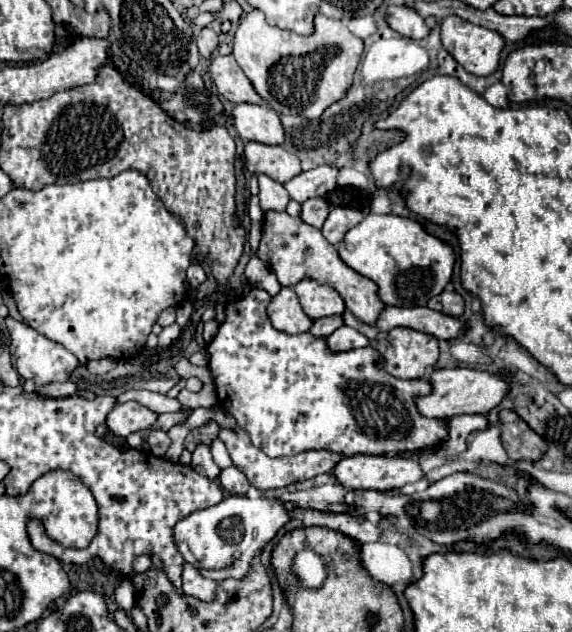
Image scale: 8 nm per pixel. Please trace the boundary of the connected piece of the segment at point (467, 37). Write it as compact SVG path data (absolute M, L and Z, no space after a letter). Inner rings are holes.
M447 16L441 24L445 50L471 74L489 76L499 66L505 40L495 30L475 26L459 16Z

